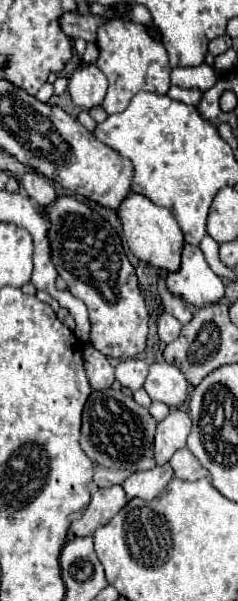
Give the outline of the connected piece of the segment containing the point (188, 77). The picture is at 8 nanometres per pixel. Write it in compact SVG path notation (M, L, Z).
M201 64L197 68L173 68L171 72L171 84L177 84L181 88L199 88L209 90L217 82L217 74L211 66Z

